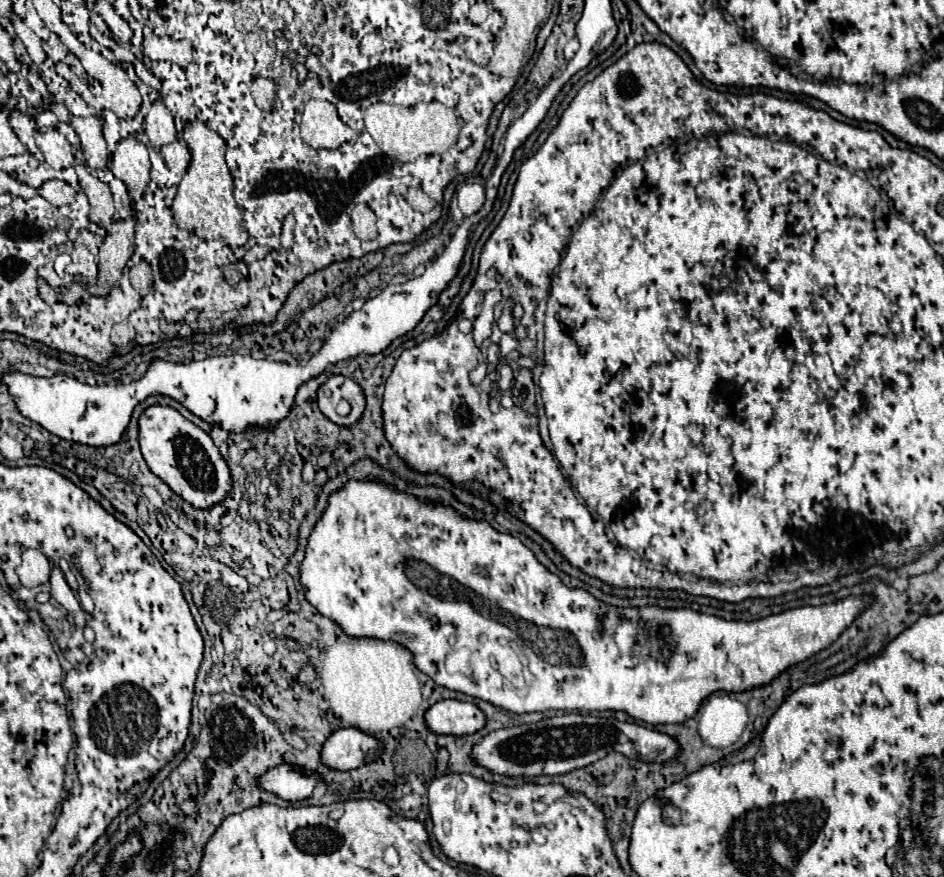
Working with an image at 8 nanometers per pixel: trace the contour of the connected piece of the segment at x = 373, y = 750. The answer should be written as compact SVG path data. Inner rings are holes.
M338 729L322 745L320 759L326 767L336 771L350 771L376 759L382 753L378 739L360 729Z

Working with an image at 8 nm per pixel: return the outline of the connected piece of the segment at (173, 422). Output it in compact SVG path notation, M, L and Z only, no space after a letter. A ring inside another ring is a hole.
M152 405L138 419L138 443L150 471L160 477L176 495L198 509L222 503L230 489L230 471L210 435L182 417L176 409Z

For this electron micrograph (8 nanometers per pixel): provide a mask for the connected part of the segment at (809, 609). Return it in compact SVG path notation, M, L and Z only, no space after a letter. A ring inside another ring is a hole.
M350 479L342 489L334 491L328 497L328 507L324 509L324 513L320 515L316 527L312 529L312 533L308 537L308 545L306 545L304 561L300 563L298 577L300 577L300 583L306 587L306 591L304 591L306 601L310 601L318 609L318 613L322 613L322 615L330 617L334 623L338 623L346 635L392 639L392 641L408 647L414 653L416 667L446 689L460 691L464 695L488 701L488 703L492 703L504 711L510 711L510 713L532 713L532 711L548 711L548 709L564 709L564 711L572 711L572 709L606 711L606 709L610 709L610 711L624 711L630 717L646 721L650 725L684 723L686 719L690 719L698 711L702 699L706 699L714 691L746 691L746 689L752 689L752 687L758 687L758 685L772 681L778 673L782 673L790 665L808 659L814 653L818 653L820 649L826 649L830 643L834 643L838 639L838 635L874 601L874 597L870 597L870 595L848 595L846 599L840 599L836 603L826 603L826 605L818 605L818 607L804 605L804 607L796 607L796 609L790 609L790 611L784 611L778 615L770 615L764 619L756 619L756 621L726 621L726 619L720 619L714 615L696 613L692 609L666 611L664 607L658 607L658 605L646 605L640 609L626 609L626 615L638 613L638 621L640 621L640 629L638 629L636 621L622 619L624 615L620 611L614 611L618 617L608 615L610 607L606 603L598 601L596 597L592 597L584 589L564 585L556 573L550 571L552 579L544 579L544 575L536 575L536 561L538 561L536 555L518 537L500 533L486 521L462 517L458 511L454 511L448 505L428 501L428 499L418 499L418 497L408 495L404 491L390 489L390 485L376 481L376 479L362 479L362 481ZM452 651L462 651L458 669L450 669L446 665L446 657Z

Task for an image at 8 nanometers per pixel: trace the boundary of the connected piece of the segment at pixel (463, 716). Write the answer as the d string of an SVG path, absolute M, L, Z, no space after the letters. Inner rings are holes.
M442 699L434 703L424 715L426 727L436 735L470 735L484 727L484 713L464 701Z

